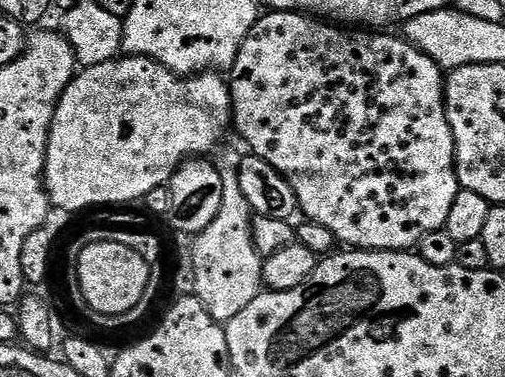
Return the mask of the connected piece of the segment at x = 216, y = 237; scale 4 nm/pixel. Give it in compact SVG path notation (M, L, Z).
M224 150L216 158L220 180L224 180L224 201L220 204L216 220L212 220L212 224L208 224L208 228L204 228L204 232L196 235L192 242L196 260L194 294L208 308L210 315L223 324L231 322L236 315L244 312L244 308L248 308L248 304L252 304L252 300L256 300L256 296L264 290L264 258L254 243L252 211L243 189L240 188L238 175L244 154L238 150Z

